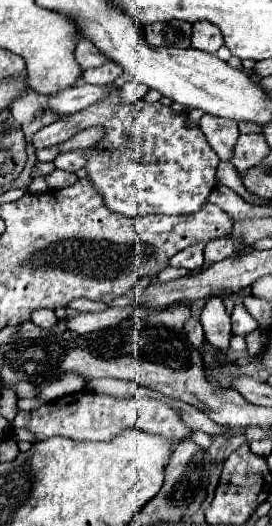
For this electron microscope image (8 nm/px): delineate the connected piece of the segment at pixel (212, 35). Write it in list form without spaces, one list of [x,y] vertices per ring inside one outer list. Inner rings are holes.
[[[209,21],[193,23],[193,49],[215,53],[221,45],[223,45],[223,37],[217,25],[211,25]]]

